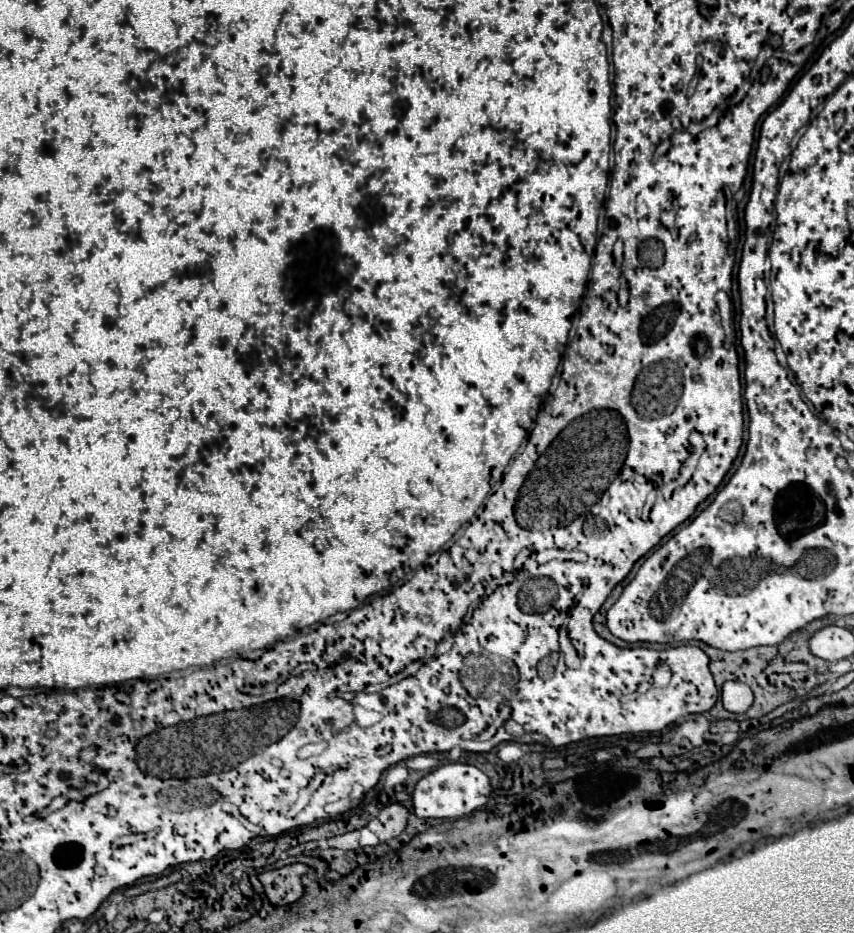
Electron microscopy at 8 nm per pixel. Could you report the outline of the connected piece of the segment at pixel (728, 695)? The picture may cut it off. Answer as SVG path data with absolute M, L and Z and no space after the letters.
M727 681L721 689L723 707L731 713L745 713L753 703L753 691L739 681Z

